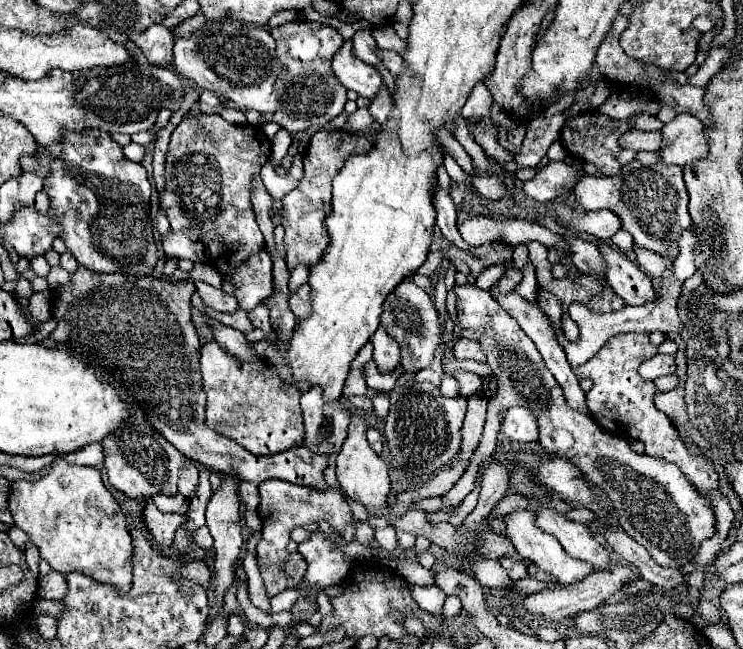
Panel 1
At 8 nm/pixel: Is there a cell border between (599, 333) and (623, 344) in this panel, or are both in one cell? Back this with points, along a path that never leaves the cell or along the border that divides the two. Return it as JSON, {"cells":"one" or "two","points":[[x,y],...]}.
{"cells":"two","points":[[578,367],[590,361],[597,354],[597,351],[605,346],[609,337],[613,337],[613,335],[632,332],[650,334]]}

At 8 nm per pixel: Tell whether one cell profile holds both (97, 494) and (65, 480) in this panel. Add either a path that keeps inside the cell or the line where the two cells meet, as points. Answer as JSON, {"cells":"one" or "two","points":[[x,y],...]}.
{"cells":"one","points":[[73,477]]}

